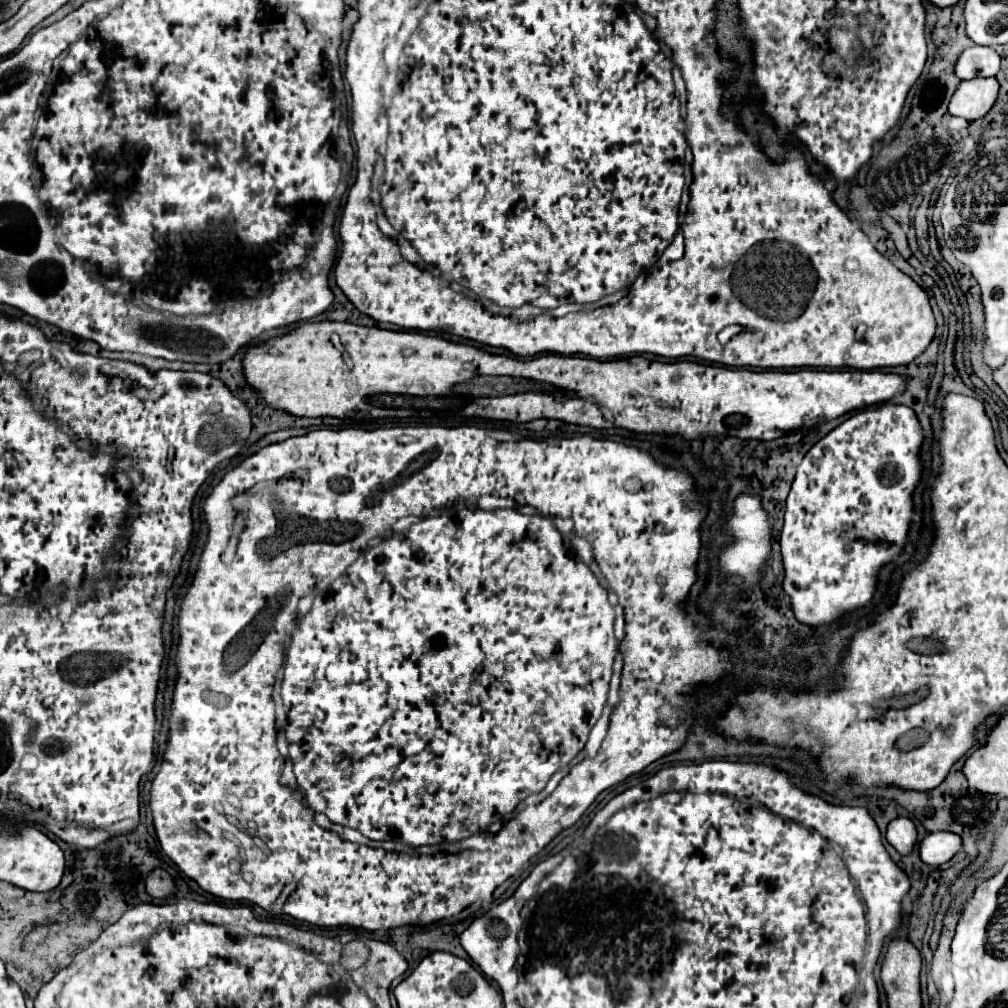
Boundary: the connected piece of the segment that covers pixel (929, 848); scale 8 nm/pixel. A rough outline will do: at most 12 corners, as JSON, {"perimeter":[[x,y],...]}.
{"perimeter":[[949,831],[929,833],[919,843],[921,859],[939,867],[963,849]]}

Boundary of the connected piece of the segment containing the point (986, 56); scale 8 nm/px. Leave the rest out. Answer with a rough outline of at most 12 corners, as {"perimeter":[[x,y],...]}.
{"perimeter":[[973,45],[955,65],[959,79],[995,77],[1001,57],[993,47]]}

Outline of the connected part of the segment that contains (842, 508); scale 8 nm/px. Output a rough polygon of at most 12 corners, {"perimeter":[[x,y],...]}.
{"perimeter":[[913,409],[817,441],[785,505],[803,625],[865,607],[923,475]]}

